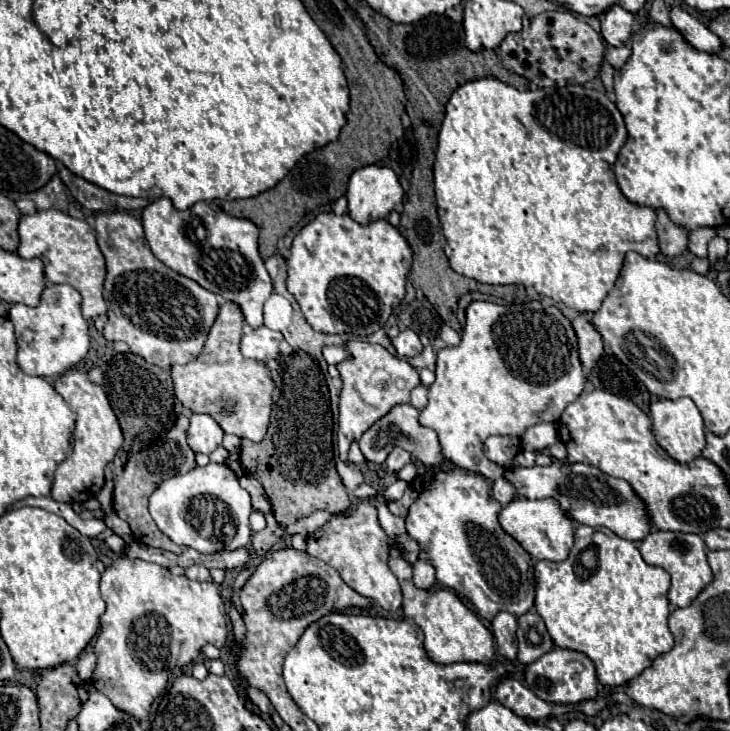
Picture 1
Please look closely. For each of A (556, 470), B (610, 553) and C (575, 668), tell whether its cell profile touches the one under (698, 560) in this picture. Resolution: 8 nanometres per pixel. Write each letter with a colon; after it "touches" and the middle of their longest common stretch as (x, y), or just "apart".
A: touches (646, 535)
B: touches (659, 567)
C: apart

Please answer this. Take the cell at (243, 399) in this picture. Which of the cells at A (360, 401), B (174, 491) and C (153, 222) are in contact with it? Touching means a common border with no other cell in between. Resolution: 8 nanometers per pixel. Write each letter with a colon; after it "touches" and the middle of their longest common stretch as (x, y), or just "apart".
A: apart
B: apart
C: touches (239, 309)

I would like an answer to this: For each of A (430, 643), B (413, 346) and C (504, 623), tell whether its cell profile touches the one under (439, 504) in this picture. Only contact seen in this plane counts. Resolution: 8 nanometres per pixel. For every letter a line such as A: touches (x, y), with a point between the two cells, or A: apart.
A: touches (447, 587)
B: apart
C: touches (508, 611)

